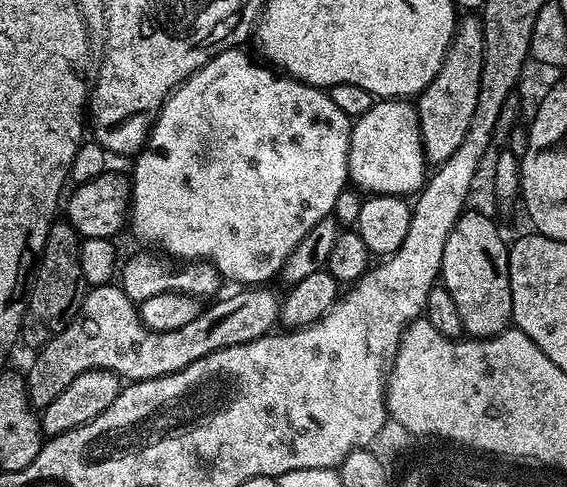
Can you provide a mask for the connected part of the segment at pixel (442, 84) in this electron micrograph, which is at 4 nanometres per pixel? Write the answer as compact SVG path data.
M477 16L461 18L445 64L424 92L417 94L418 122L422 128L422 146L426 160L443 163L456 151L468 135L478 98L482 96L482 75L486 63L486 36Z

